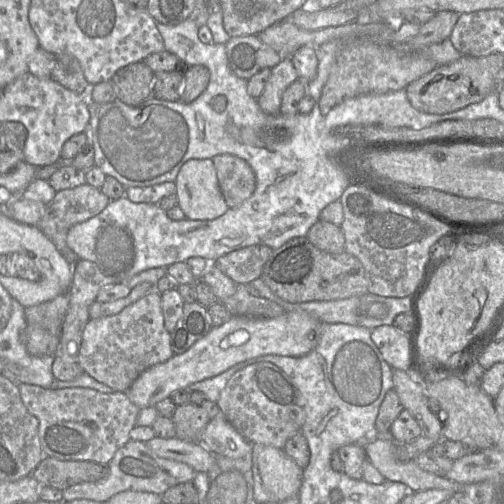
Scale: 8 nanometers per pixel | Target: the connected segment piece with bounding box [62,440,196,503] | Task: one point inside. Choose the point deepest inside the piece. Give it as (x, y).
(134, 466)

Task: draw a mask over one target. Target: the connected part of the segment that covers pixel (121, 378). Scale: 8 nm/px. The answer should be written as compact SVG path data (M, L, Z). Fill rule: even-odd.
M156 289L115 315L89 319L82 335L77 363L96 381L126 392L146 369L173 356L170 332L164 326L161 293Z

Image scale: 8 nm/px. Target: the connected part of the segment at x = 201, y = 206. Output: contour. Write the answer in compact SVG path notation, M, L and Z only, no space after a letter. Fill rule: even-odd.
M212 159L185 162L175 185L177 206L189 220L213 220L229 209L219 188Z

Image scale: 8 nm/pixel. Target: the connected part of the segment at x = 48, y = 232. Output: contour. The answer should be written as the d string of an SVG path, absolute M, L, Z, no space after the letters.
M85 183L75 188L57 192L55 197L46 204L44 214L37 227L55 244L59 252L73 267L73 274L74 267L80 259L67 245L67 234L69 229L78 223L82 223L98 215L110 201L109 197L103 194L100 189Z

